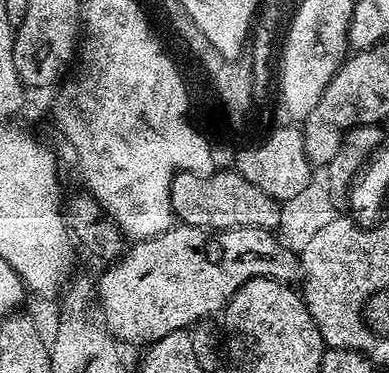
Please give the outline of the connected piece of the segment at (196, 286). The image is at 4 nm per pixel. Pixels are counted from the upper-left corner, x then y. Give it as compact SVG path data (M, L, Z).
M177 223L159 235L133 241L95 281L95 305L105 330L126 346L144 346L163 339L163 335L171 335L171 331L188 330L198 322L211 318L212 313L220 314L235 291L251 279L274 277L277 281L296 282L296 277L298 280L302 276L298 254L294 250L292 253L287 246L281 245L279 238L273 236L277 235L259 227L214 231Z

